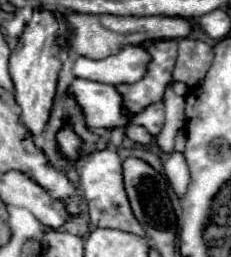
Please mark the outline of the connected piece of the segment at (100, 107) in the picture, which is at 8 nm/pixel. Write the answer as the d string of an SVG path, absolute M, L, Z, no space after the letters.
M76 79L68 93L72 93L84 109L90 129L122 129L134 117L132 113L126 113L124 97L118 93L114 85Z

